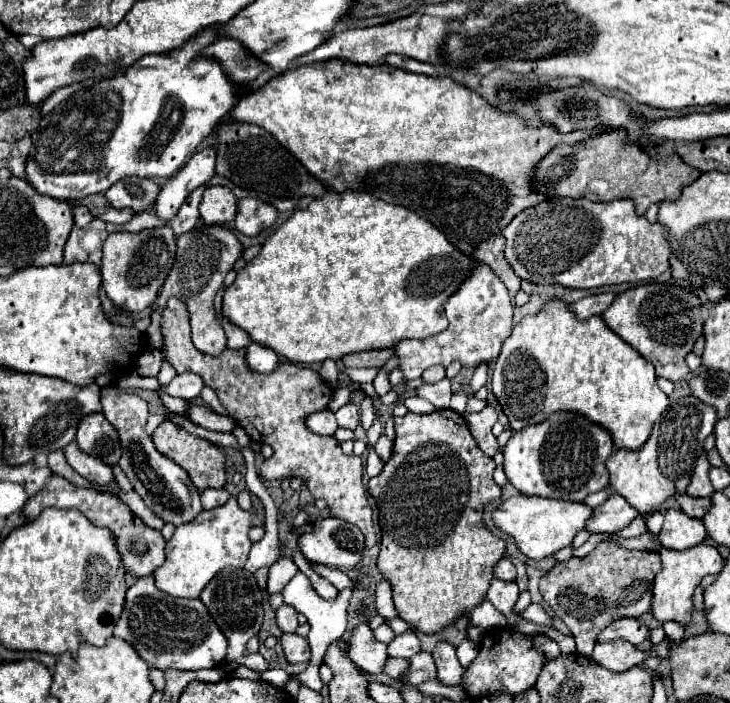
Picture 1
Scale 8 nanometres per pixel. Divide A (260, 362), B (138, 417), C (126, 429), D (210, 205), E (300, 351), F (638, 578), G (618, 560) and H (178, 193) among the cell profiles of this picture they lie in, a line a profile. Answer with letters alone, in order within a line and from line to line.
A
B C
D
E
F G
H

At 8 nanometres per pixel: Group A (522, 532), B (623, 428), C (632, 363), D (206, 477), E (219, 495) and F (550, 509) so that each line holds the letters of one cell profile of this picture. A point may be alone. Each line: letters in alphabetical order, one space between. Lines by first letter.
A F
B C
D
E

